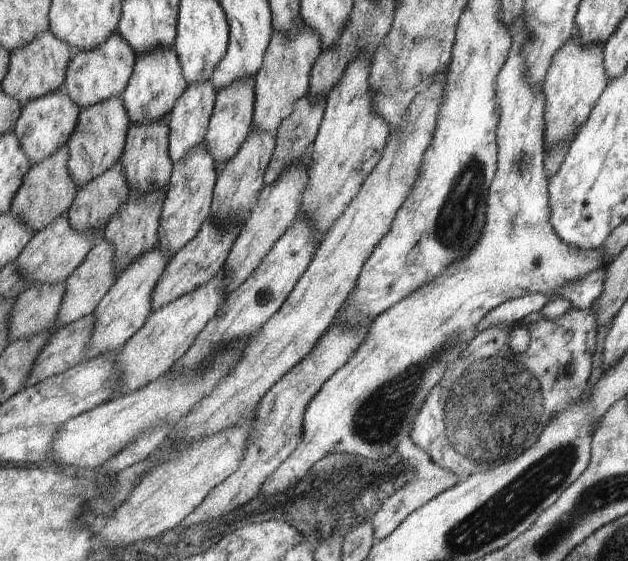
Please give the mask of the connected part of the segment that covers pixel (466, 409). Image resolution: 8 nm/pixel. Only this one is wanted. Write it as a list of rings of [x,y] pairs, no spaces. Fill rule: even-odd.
[[[590,306],[586,309],[572,308],[562,319],[548,319],[536,312],[510,323],[508,329],[502,325],[492,325],[479,332],[460,359],[448,367],[448,373],[440,385],[432,390],[423,410],[416,415],[412,441],[428,453],[436,467],[444,467],[463,478],[518,459],[536,445],[552,419],[560,415],[568,403],[580,399],[590,375],[596,332],[595,311]],[[516,325],[530,331],[530,345],[526,353],[515,353],[508,343],[508,335]]]

